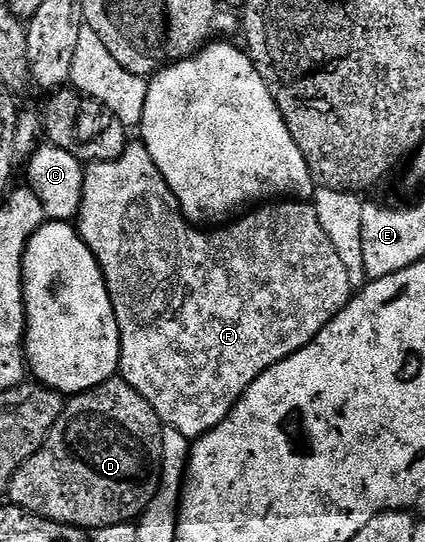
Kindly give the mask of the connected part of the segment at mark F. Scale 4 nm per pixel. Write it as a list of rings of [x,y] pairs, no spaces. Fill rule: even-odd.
[[[141,142],[129,145],[128,158],[90,164],[85,173],[82,205],[76,217],[76,227],[78,235],[90,247],[99,266],[102,267],[102,277],[106,280],[106,289],[114,307],[122,347],[121,379],[126,380],[128,386],[136,389],[153,406],[163,425],[175,427],[191,442],[220,426],[220,422],[224,422],[227,414],[234,409],[234,403],[246,393],[252,382],[256,382],[256,378],[260,378],[260,374],[264,374],[264,370],[276,366],[276,362],[296,354],[296,350],[311,344],[316,334],[320,334],[320,330],[324,330],[324,326],[328,326],[332,317],[350,301],[352,291],[348,273],[340,262],[340,257],[336,254],[328,235],[321,229],[313,203],[270,202],[217,230],[203,230],[191,224],[182,215],[178,199],[172,194],[170,187],[162,181],[156,162],[152,162],[152,154],[148,154],[145,144]]]

